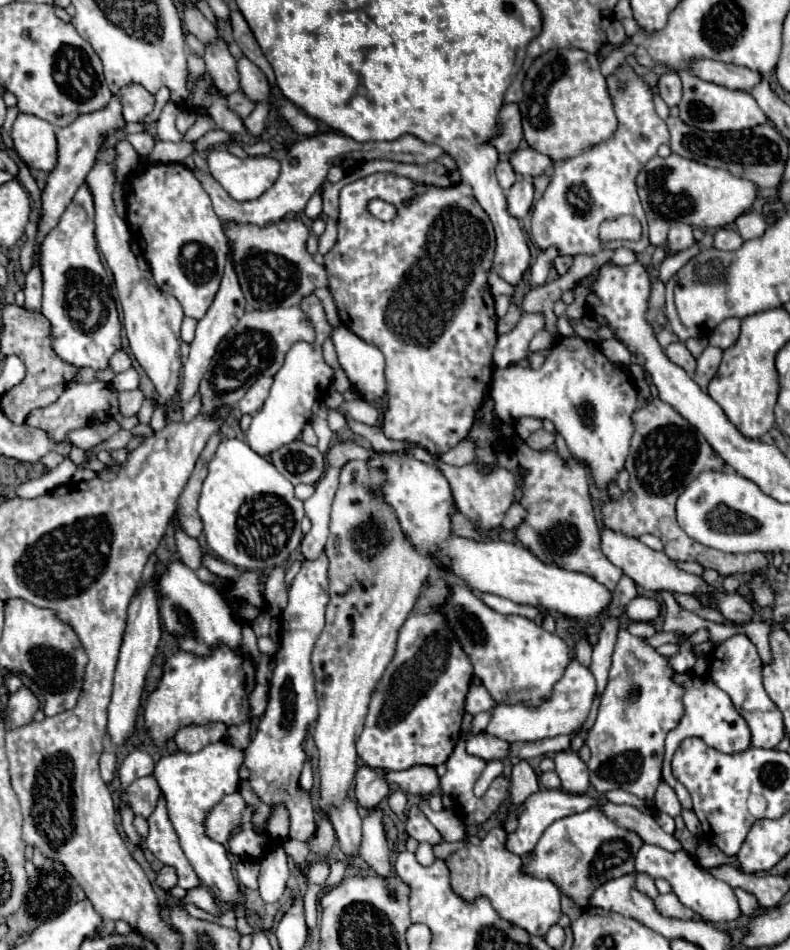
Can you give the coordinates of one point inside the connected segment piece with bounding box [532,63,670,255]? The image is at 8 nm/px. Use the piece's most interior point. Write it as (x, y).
(600, 184)

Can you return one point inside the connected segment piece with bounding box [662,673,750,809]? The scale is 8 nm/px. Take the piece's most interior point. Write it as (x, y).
(709, 714)

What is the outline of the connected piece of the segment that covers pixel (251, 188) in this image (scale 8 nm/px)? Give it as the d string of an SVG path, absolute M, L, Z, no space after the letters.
M226 147L212 149L206 161L212 177L236 201L258 199L276 183L280 175L280 163L274 157L240 159L232 155Z

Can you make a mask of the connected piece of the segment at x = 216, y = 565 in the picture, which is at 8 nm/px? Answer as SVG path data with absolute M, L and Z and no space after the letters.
M204 555L202 563L204 563L204 567L208 567L208 569L210 569L212 573L216 573L218 577L238 579L238 577L242 575L242 571L240 571L238 567L234 567L234 565L230 565L230 563L224 563L224 561L220 561L220 559L212 557L212 555Z

